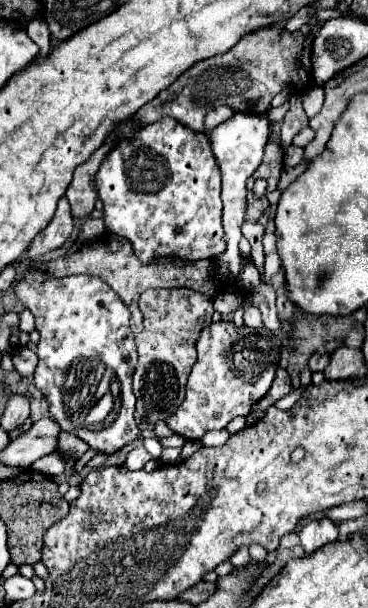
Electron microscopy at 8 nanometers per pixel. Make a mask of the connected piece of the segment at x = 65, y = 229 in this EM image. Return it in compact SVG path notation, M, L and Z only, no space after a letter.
M63 196L63 198L59 200L57 212L55 212L55 216L51 218L51 222L47 224L47 228L41 230L41 232L35 236L35 240L31 242L31 246L29 246L29 250L27 250L27 256L29 256L31 260L37 260L37 258L43 256L45 252L63 246L63 242L71 236L71 230L73 230L71 206L69 206L67 196Z

